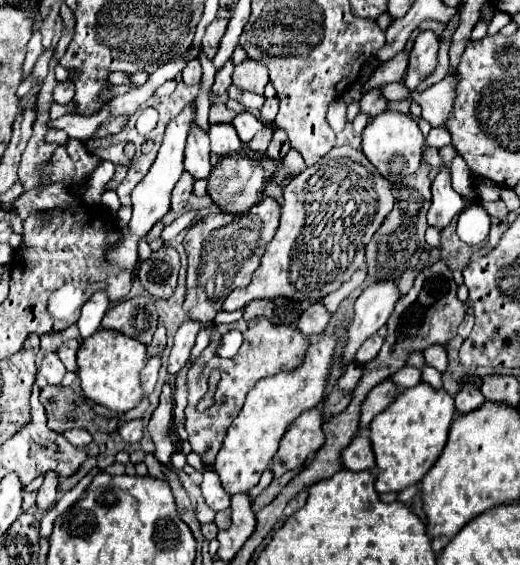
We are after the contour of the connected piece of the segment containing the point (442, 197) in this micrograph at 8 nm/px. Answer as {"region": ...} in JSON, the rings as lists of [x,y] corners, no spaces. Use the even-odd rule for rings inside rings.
{"region":[[[442,165],[432,183],[432,205],[428,209],[428,225],[444,229],[464,207],[466,203],[462,195],[458,195],[452,187],[450,169]]]}

